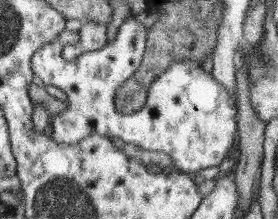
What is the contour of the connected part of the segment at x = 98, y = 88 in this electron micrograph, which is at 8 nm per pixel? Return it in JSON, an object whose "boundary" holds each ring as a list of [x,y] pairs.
{"boundary":[[[133,17],[120,27],[118,36],[112,42],[107,42],[101,49],[83,52],[72,61],[67,61],[63,57],[63,47],[73,45],[78,38],[78,34],[73,30],[65,29],[55,41],[45,44],[40,50],[37,50],[37,53],[32,57],[33,71],[44,85],[56,86],[63,90],[68,102],[67,109],[59,112],[53,118],[50,135],[55,141],[69,145],[74,145],[73,139],[77,144],[92,133],[107,137],[119,137],[124,143],[138,145],[144,153],[162,151],[168,154],[176,163],[178,171],[190,174],[195,174],[199,169],[221,165],[238,143],[240,129],[238,106],[236,106],[234,98],[229,95],[229,91],[225,89],[225,85],[219,83],[220,81],[215,79],[212,72],[205,72],[197,59],[193,59],[193,61],[182,59],[169,65],[150,84],[145,103],[140,109],[131,114],[117,112],[115,95],[117,95],[119,87],[139,69],[143,53],[145,53],[147,37],[149,37],[148,28]]]}

